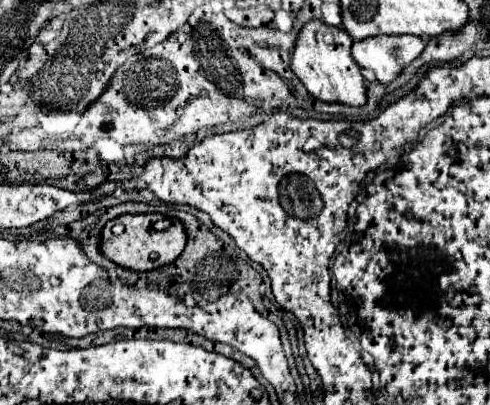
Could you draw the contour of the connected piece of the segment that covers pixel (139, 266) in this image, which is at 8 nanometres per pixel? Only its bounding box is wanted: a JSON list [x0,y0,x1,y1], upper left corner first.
[100,214,186,272]

